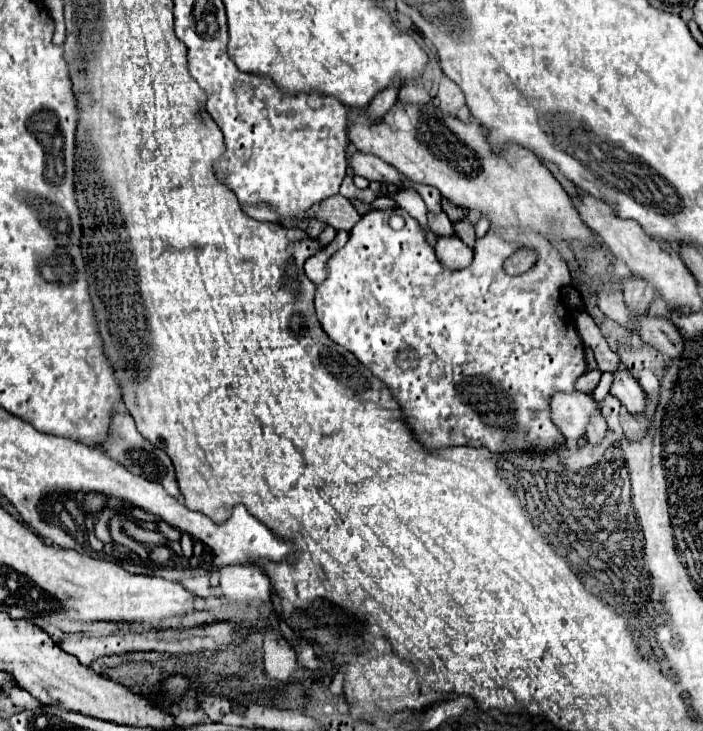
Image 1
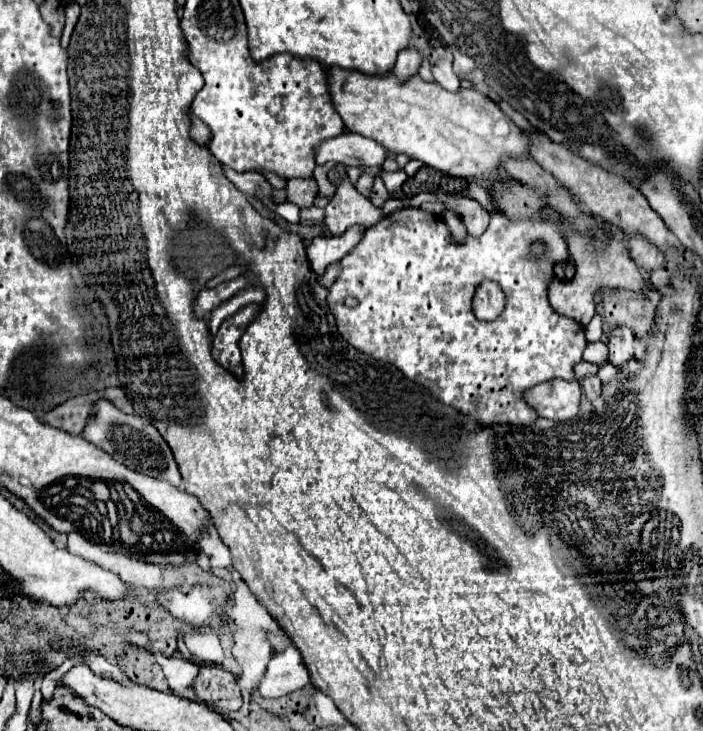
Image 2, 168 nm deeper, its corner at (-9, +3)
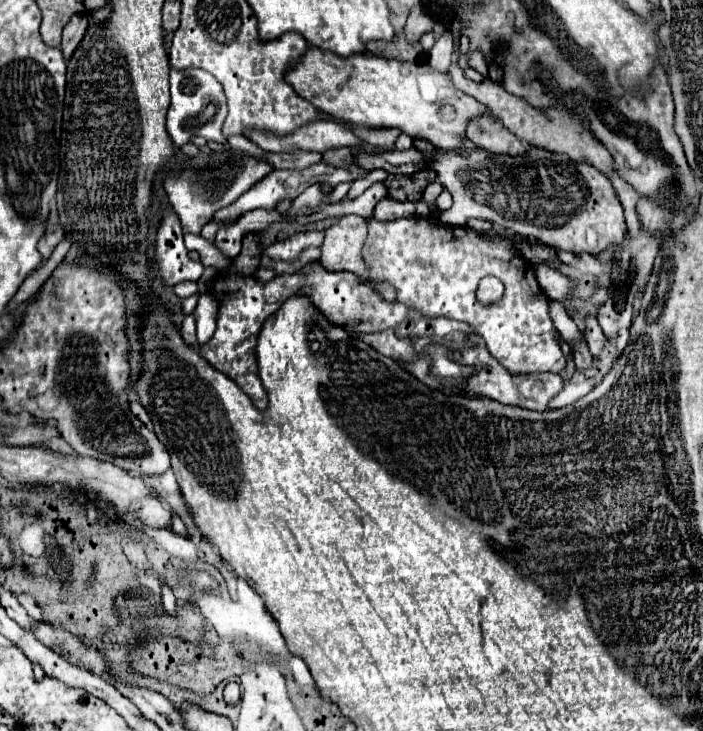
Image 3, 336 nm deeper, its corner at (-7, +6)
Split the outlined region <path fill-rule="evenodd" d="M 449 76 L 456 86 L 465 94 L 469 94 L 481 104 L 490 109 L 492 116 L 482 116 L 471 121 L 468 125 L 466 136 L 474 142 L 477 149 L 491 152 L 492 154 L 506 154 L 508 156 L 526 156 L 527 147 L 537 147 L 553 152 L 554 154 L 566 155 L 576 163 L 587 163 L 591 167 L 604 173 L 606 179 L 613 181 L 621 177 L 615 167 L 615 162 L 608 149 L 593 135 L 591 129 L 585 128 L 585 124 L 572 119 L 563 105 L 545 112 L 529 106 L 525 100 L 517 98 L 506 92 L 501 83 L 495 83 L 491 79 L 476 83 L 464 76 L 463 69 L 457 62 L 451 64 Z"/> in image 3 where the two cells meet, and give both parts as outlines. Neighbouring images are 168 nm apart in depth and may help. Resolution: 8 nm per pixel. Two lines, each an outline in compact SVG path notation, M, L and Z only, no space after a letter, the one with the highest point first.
M457 62L451 64L449 76L451 76L456 88L474 97L481 104L485 104L490 109L492 116L500 120L503 126L518 137L527 147L542 148L554 154L566 155L573 162L587 163L591 167L598 169L599 172L604 173L606 179L611 181L621 177L621 173L616 170L615 162L608 149L593 135L590 128L587 129L585 124L577 121L577 119L572 119L565 112L563 105L558 105L553 109L546 109L545 112L537 110L529 106L525 100L506 92L501 83L495 83L491 79L484 79L480 83L476 83L471 79L468 80Z
M482 116L471 121L466 136L474 142L477 149L492 154L506 154L508 156L526 156L527 145L509 132L500 120L493 116Z

